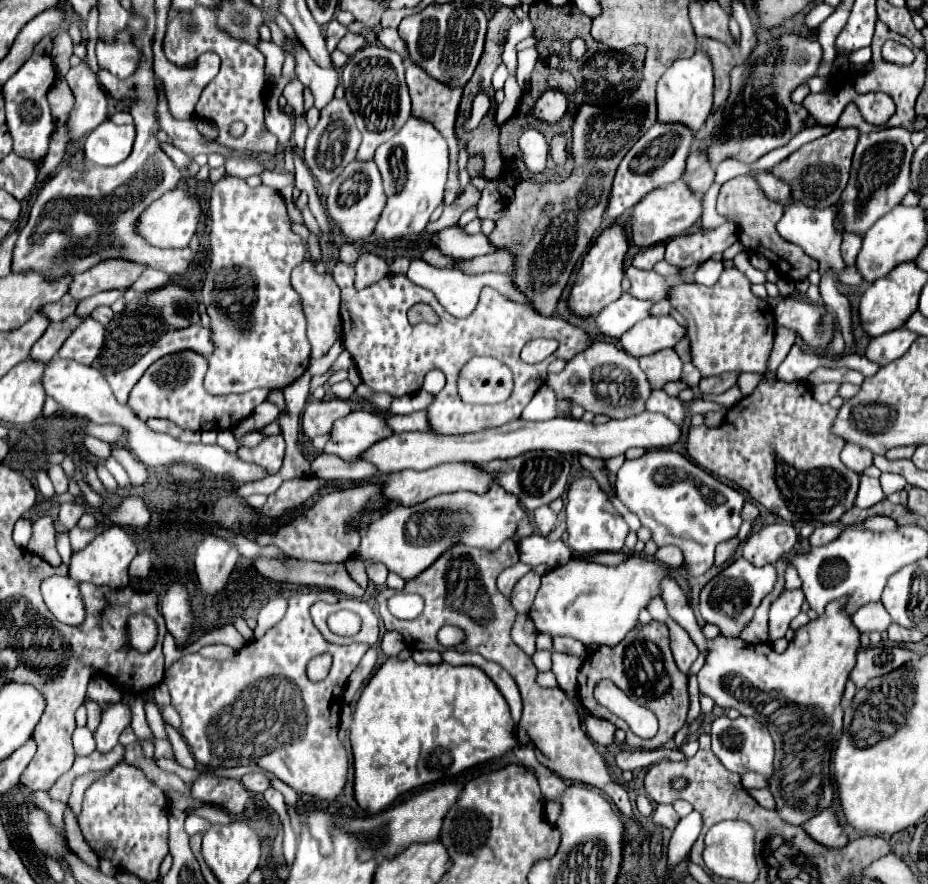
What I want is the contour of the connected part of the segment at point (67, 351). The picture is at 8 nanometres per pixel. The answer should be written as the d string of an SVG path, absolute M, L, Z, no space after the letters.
M86 318L62 344L58 356L70 358L80 364L92 364L94 358L100 354L104 344L104 326L96 324L96 320Z

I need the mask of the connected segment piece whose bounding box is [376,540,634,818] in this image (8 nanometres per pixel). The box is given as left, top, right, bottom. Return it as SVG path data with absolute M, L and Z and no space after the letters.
M506 540L498 550L470 548L458 542L450 546L446 552L442 552L442 556L430 568L426 568L422 574L406 582L402 592L414 592L424 598L424 612L418 618L400 620L392 616L386 602L390 596L396 594L396 590L384 588L378 592L376 602L384 628L400 632L410 650L438 650L438 652L442 652L442 646L436 640L438 630L444 624L462 628L466 632L466 642L456 650L482 654L486 660L498 662L516 680L524 700L522 720L518 722L520 744L530 744L530 748L538 752L536 754L538 762L556 772L558 776L600 788L612 798L612 802L626 818L634 818L634 808L626 790L618 782L614 782L612 776L608 774L606 762L592 744L592 740L582 730L574 706L568 702L568 698L560 688L548 690L536 684L536 674L538 674L536 666L510 638L510 628L516 618L516 612L512 610L506 596L496 588L496 578L504 568L516 562L518 562L518 548L512 540Z

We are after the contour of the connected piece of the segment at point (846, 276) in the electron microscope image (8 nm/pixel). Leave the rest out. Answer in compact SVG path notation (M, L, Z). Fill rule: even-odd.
M847 266L846 270L838 277L838 282L849 285L857 285L863 282L863 278L856 266Z

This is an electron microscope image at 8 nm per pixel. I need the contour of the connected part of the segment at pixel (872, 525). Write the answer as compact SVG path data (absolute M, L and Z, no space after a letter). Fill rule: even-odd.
M874 514L874 516L868 516L864 522L860 522L860 526L870 530L886 530L886 528L894 528L896 522L886 514Z

